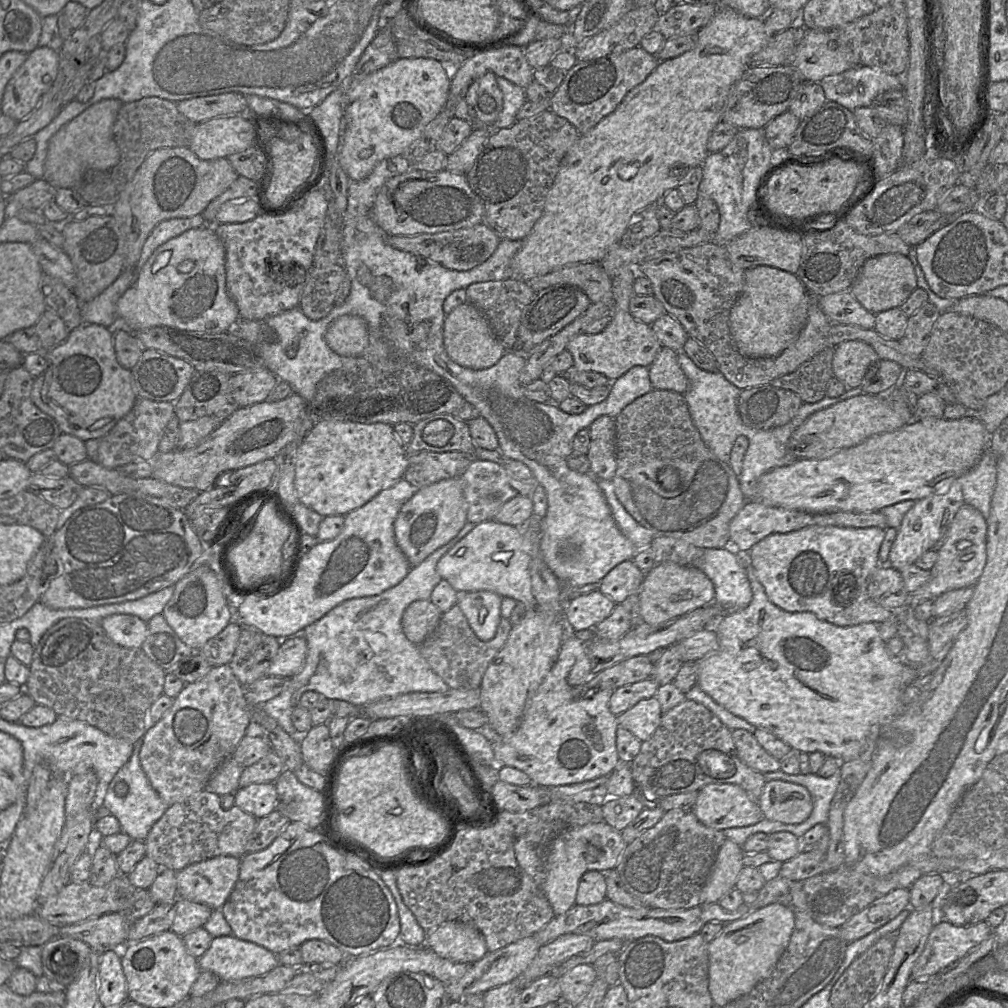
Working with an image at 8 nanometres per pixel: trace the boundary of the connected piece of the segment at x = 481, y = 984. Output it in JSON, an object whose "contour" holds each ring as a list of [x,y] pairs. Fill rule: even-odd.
{"contour":[[[533,935],[522,938],[499,950],[487,952],[480,960],[469,964],[467,972],[455,983],[445,986],[445,999],[462,1001],[469,994],[486,991],[511,982],[519,977],[536,956],[540,945]]]}

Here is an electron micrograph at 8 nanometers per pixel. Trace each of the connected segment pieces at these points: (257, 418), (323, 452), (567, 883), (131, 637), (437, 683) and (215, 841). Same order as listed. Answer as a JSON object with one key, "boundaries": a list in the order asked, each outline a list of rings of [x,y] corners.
{"boundaries":[[[[297,393],[276,401],[263,401],[238,408],[205,440],[191,449],[175,449],[158,453],[152,460],[152,478],[198,490],[208,490],[222,474],[227,474],[266,459],[274,459],[278,452],[295,439],[295,420],[308,403]]],[[[315,421],[294,455],[294,487],[298,501],[323,518],[346,516],[369,502],[388,484],[402,479],[407,462],[405,447],[390,424]]],[[[602,821],[566,830],[554,840],[549,854],[544,858],[535,853],[530,835],[518,838],[514,852],[518,865],[533,878],[557,916],[576,904],[578,884],[582,875],[590,870],[607,872],[615,869],[625,847],[621,832]]],[[[130,614],[109,615],[100,626],[115,644],[125,648],[140,648],[147,636],[147,623]]],[[[467,521],[453,539],[430,554],[420,564],[411,567],[407,576],[396,586],[379,595],[348,599],[318,621],[307,626],[301,633],[308,647],[304,666],[299,673],[287,680],[286,689],[261,705],[265,713],[274,718],[286,733],[294,735],[296,729],[292,723],[292,712],[299,706],[300,698],[306,691],[315,691],[327,699],[342,700],[357,706],[365,706],[372,702],[413,692],[447,692],[450,689],[449,686],[421,656],[419,645],[410,642],[403,633],[402,615],[412,602],[430,599],[433,589],[442,579],[436,571],[438,561],[475,526],[476,524]]],[[[203,790],[168,807],[147,835],[145,855],[176,872],[217,856],[242,858],[257,821],[237,805],[224,809],[221,796]]]]}

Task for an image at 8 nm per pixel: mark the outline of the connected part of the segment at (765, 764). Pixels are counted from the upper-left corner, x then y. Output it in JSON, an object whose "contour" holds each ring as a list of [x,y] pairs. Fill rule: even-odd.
{"contour":[[[747,730],[732,731],[739,758],[751,769],[767,774],[781,769],[781,762],[770,755]]]}

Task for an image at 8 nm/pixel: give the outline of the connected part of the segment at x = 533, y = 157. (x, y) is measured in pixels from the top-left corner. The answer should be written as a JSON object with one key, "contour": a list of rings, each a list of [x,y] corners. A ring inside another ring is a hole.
{"contour":[[[549,109],[533,117],[516,121],[509,128],[492,131],[483,151],[465,174],[470,188],[484,205],[483,224],[501,239],[522,241],[542,216],[560,164],[579,137],[575,126]]]}

